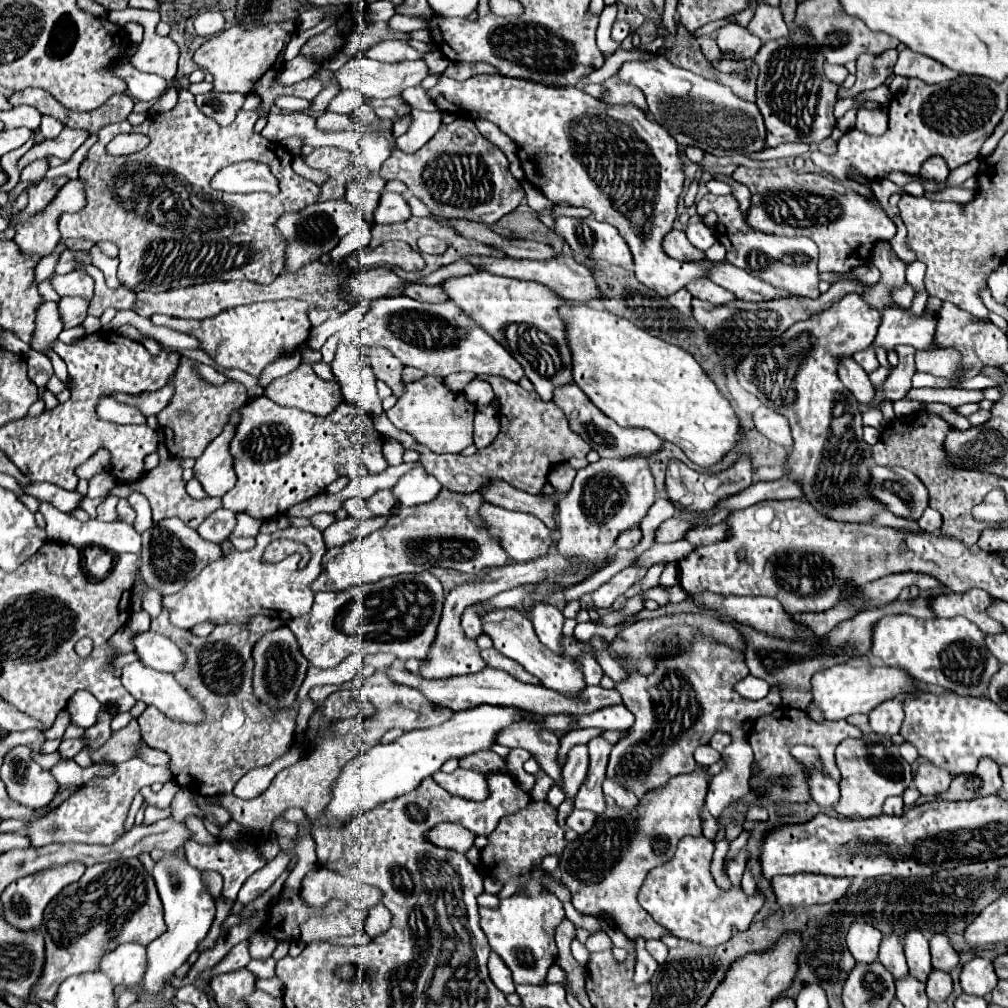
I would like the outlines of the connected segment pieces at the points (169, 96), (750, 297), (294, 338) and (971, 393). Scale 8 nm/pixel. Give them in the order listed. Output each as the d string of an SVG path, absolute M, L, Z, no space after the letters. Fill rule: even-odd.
M169 86L169 88L167 88L167 92L161 96L161 100L157 100L149 112L151 112L151 114L169 112L169 110L173 110L173 108L175 108L175 104L177 104L177 90Z
M729 262L715 266L709 272L709 278L715 284L723 286L725 290L733 292L737 298L747 300L747 302L767 302L767 300L775 300L775 298L791 298L793 296L787 290L779 290L767 282L761 282L753 274L733 266Z
M277 300L277 302L251 302L233 306L213 318L205 318L203 322L181 320L173 316L153 316L151 322L199 338L203 350L217 364L227 368L241 368L247 374L259 378L269 362L277 360L283 354L295 352L297 346L301 346L309 338L311 324L307 312L309 304L303 300ZM257 326L261 326L261 330L257 330Z
M912 388L907 396L920 402L945 403L951 408L957 408L957 406L961 406L961 404L978 403L983 400L981 390L965 390L957 388Z

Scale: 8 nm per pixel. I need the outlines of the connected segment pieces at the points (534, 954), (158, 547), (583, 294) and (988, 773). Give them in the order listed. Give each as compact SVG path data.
M529 880L523 894L503 898L497 908L479 906L479 926L485 932L491 950L505 962L515 984L543 984L549 966L557 958L553 930L565 918L557 896L543 890L539 880Z
M165 518L157 524L153 524L143 534L143 550L141 550L141 578L147 586L157 586L157 590L163 590L163 594L175 594L179 592L185 582L193 580L209 562L223 556L221 546L213 544L205 538L201 538L193 528L185 526L179 518Z
M563 246L563 254L551 260L515 260L515 258L467 258L473 264L479 264L479 268L485 268L487 272L499 274L499 276L507 276L507 278L517 278L517 280L531 280L531 282L539 282L549 286L551 290L555 290L557 294L561 294L565 300L575 300L575 302L589 302L595 298L603 298L593 274L573 256L573 252L569 250L569 246Z
M981 758L979 766L973 774L959 774L953 778L947 792L937 794L939 800L973 800L979 796L995 794L1001 788L1001 776L999 766L991 758Z

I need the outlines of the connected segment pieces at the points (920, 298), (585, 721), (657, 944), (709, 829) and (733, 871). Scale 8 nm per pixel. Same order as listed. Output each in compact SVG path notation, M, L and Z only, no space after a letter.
M925 290L917 292L915 298L913 298L913 304L911 304L911 312L913 314L923 314L925 306L927 306L927 298L929 298L929 294L925 294Z
M623 704L617 706L609 706L591 714L583 714L583 716L575 716L575 724L571 729L558 730L554 733L559 739L562 739L568 732L572 730L583 730L589 726L597 726L597 728L605 728L605 730L617 730L617 728L629 728L633 726L635 718L631 716L631 712L627 712L623 708Z
M649 940L649 942L647 942L647 950L649 950L649 954L651 954L657 962L665 962L665 958L667 958L667 946L665 946L661 940Z
M707 808L701 810L701 818L703 818L703 836L705 836L705 838L713 838L715 832L717 832L717 822L715 822L715 818L707 812Z
M742 848L738 855L727 864L727 874L729 880L735 886L740 886L741 884L741 879L746 867L747 857L747 850Z

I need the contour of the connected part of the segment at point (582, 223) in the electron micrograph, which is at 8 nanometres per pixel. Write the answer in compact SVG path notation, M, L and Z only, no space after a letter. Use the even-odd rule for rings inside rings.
M555 218L551 230L565 240L575 254L591 260L605 260L615 266L631 266L631 250L617 228L595 218Z

